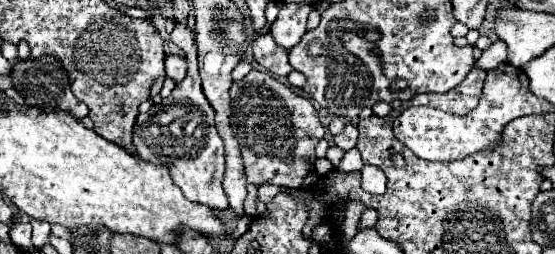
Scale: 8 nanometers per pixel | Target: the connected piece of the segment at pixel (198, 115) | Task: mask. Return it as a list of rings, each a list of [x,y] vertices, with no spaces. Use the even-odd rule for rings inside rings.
[[[176,19],[176,27],[170,33],[174,45],[186,53],[188,73],[184,81],[174,87],[172,95],[158,105],[152,105],[148,113],[140,113],[134,123],[134,147],[136,153],[154,163],[168,167],[174,177],[174,183],[182,189],[186,199],[202,203],[210,209],[226,209],[228,199],[222,189],[224,177],[224,143],[214,127],[214,109],[206,103],[200,87],[200,75],[196,65],[196,43],[194,33],[190,31],[186,19]]]

